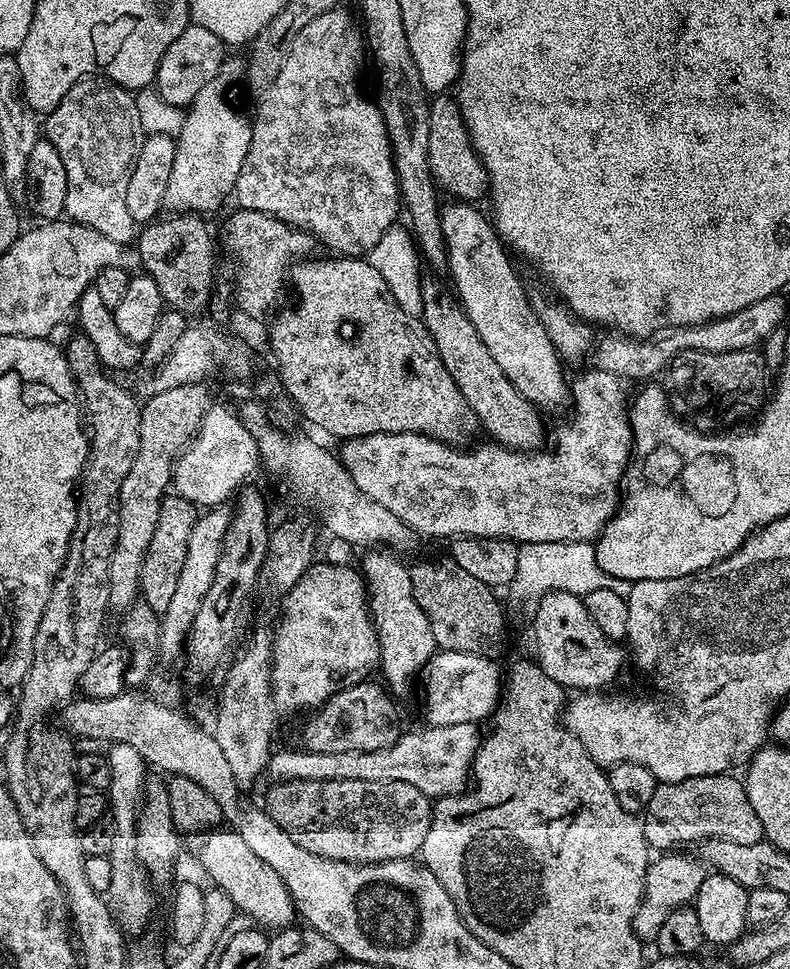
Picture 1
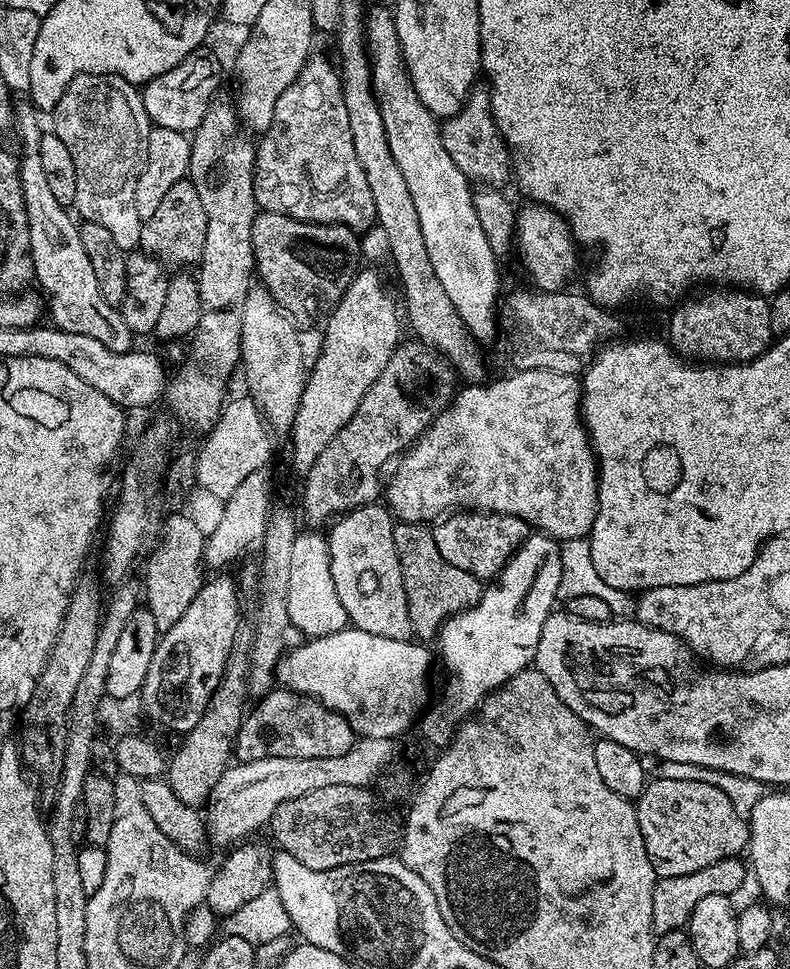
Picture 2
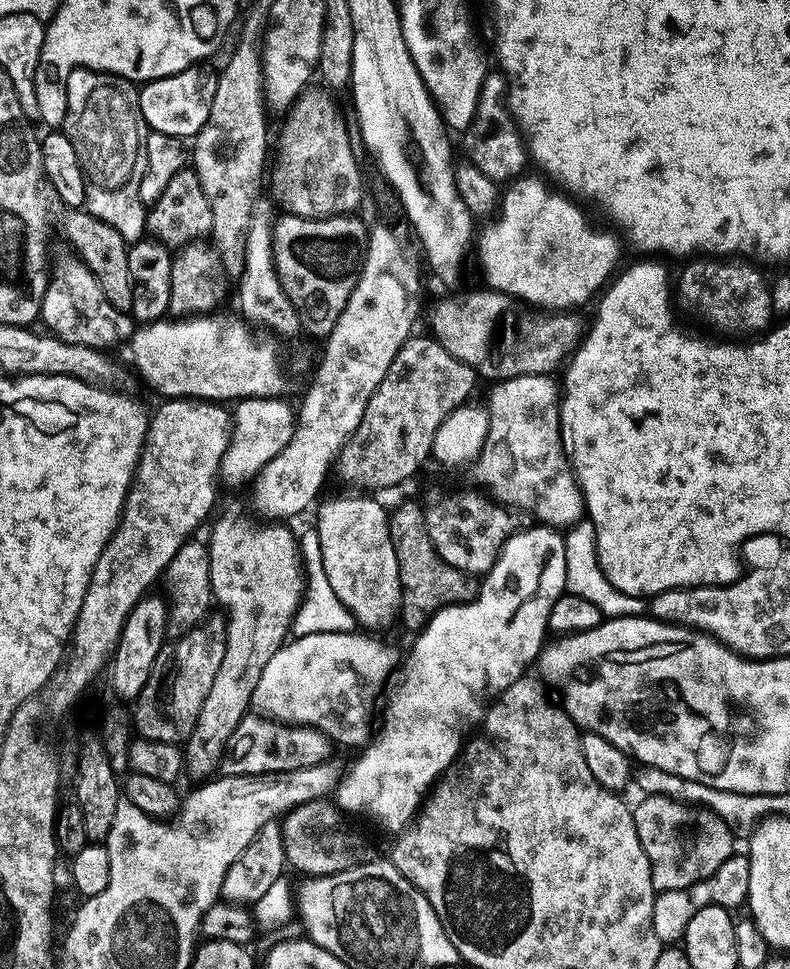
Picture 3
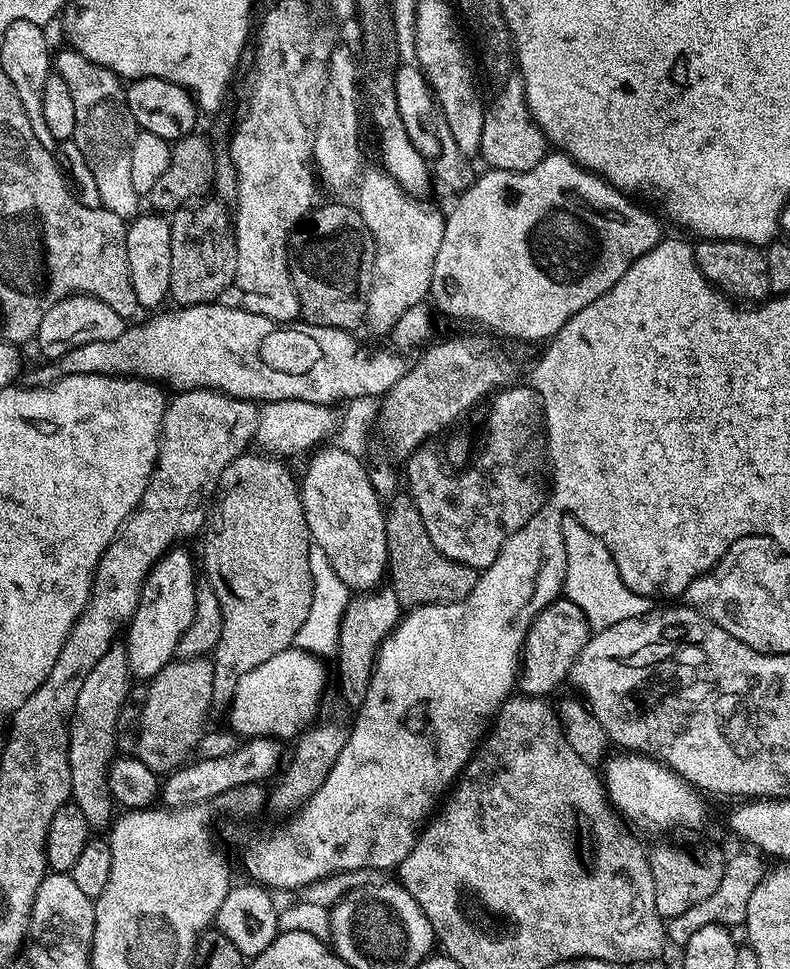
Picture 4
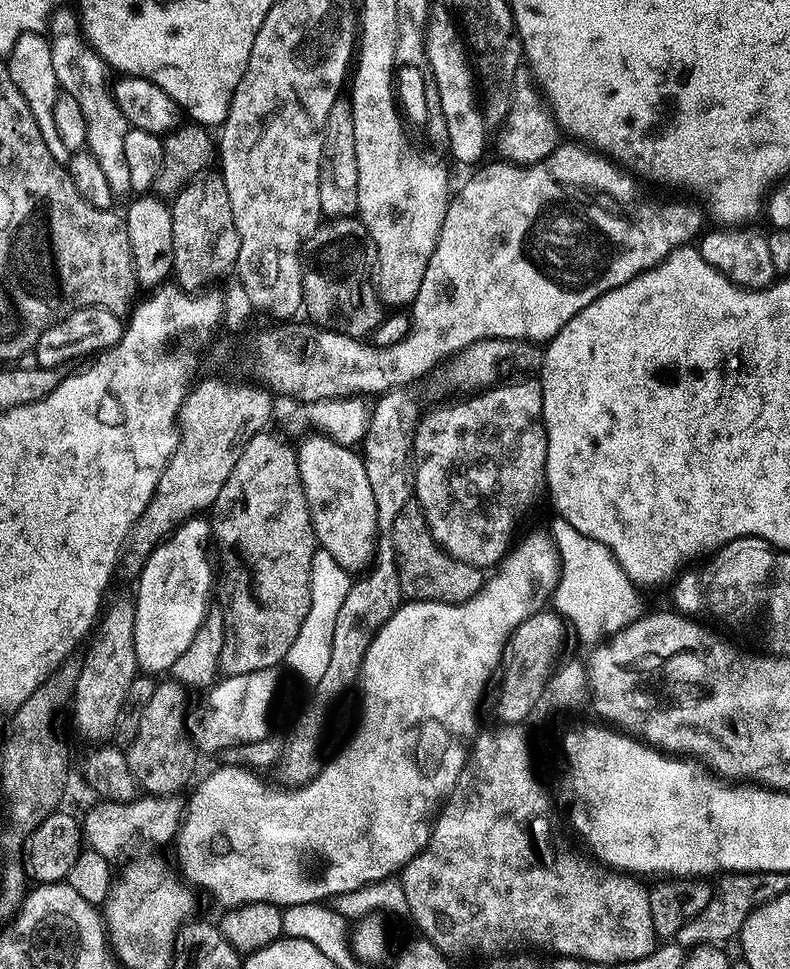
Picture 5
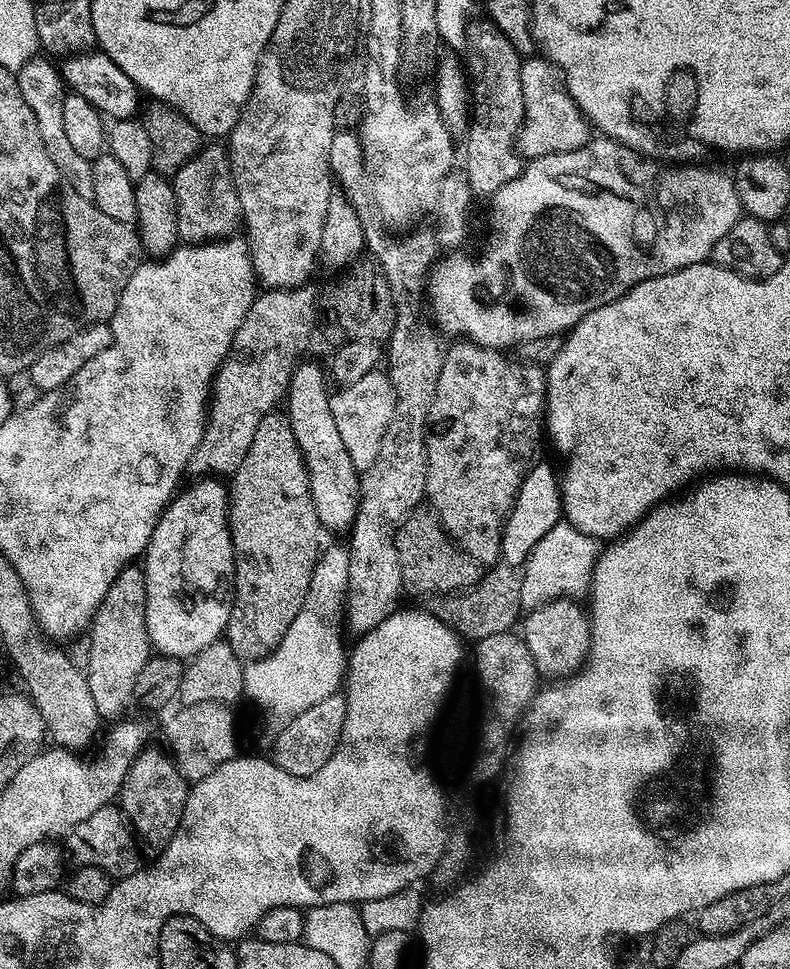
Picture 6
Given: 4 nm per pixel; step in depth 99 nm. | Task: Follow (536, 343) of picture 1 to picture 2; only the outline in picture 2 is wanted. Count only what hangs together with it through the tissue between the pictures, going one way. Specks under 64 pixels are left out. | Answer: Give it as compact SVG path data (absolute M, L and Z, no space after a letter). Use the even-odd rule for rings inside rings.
M391 7L367 9L364 39L372 62L372 91L380 106L390 154L394 162L398 162L402 178L406 178L410 198L414 198L414 210L418 210L422 239L426 242L426 254L430 254L434 274L442 281L450 302L454 302L454 310L458 310L458 318L462 318L472 339L487 346L498 336L502 264L490 250L485 231L478 222L470 181L458 170L458 166L454 166L450 154L446 154L437 117L422 106L414 90L398 42L396 17Z

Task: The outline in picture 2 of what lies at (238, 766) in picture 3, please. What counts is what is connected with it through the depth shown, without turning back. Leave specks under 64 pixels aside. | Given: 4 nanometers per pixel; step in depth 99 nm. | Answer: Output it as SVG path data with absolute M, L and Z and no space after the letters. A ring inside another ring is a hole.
M272 690L261 704L239 721L234 732L234 756L237 761L262 758L338 758L356 741L355 729L342 716L325 708L317 699L287 690Z

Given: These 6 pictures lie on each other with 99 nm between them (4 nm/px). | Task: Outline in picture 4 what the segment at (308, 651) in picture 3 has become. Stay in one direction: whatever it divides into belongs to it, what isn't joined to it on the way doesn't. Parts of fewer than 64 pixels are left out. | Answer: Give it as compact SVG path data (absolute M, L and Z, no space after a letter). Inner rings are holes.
M293 646L262 662L257 670L239 680L228 711L229 729L239 737L274 737L293 741L317 721L320 700L326 686L325 664L312 653Z

